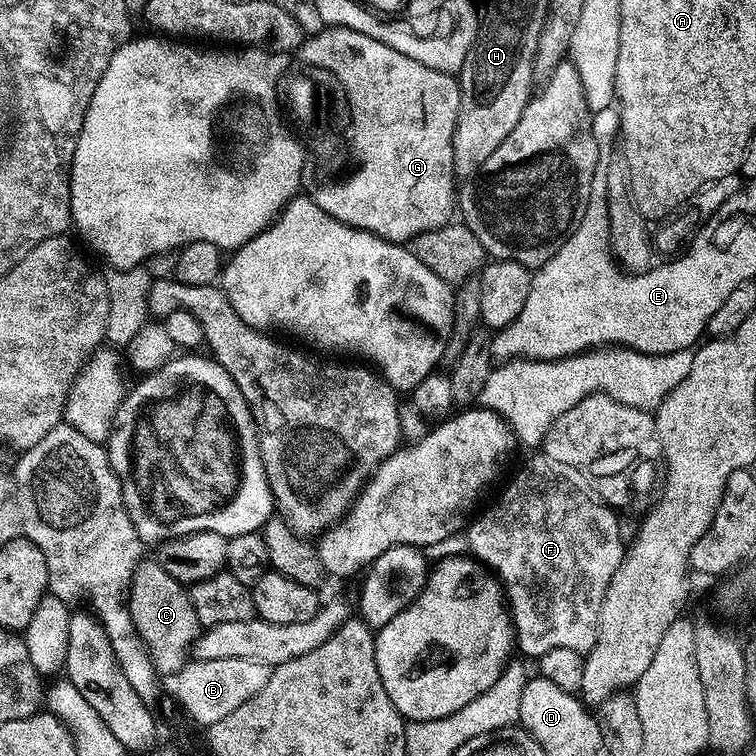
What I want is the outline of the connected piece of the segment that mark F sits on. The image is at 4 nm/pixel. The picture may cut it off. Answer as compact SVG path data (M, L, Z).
M543 454L529 456L532 457L521 466L520 473L505 486L500 501L467 525L468 552L498 577L512 614L519 651L521 648L533 658L559 648L587 654L596 645L602 598L606 598L614 570L624 561L626 540L620 537L617 513L597 496L588 479L578 474L574 466Z

